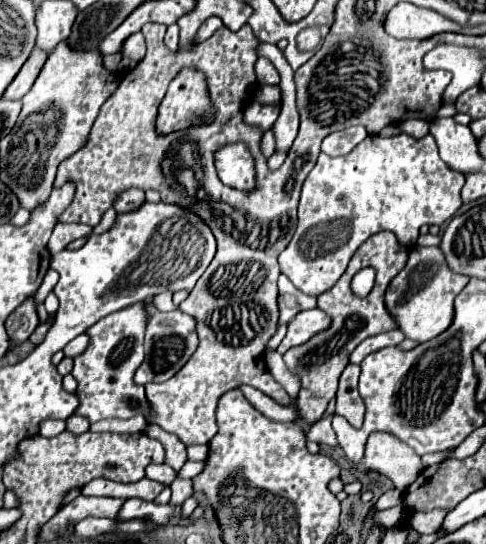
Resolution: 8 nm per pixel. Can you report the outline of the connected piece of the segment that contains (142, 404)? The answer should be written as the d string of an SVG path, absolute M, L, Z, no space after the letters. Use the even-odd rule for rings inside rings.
M152 299L138 301L126 309L120 309L92 327L86 329L90 345L74 357L72 375L78 381L76 395L80 399L78 415L88 417L92 423L98 419L118 417L130 419L134 415L148 415L150 405L144 395L144 387L134 383L134 373L144 361L144 333L146 333L146 305Z

